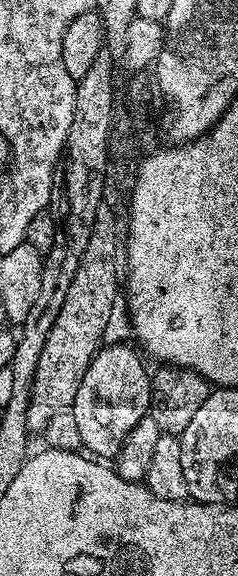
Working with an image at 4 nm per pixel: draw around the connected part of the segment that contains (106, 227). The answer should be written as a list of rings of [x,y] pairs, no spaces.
[[[108,209],[96,211],[94,232],[90,232],[90,244],[82,264],[78,264],[74,284],[70,284],[70,292],[66,292],[62,312],[58,312],[58,320],[54,320],[50,336],[46,336],[42,360],[38,362],[38,372],[32,385],[32,402],[28,405],[29,431],[43,432],[56,413],[71,407],[74,396],[78,396],[78,384],[82,384],[82,376],[86,376],[90,360],[103,343],[110,308],[118,295],[116,257],[122,254],[122,230],[116,227],[115,212]]]

